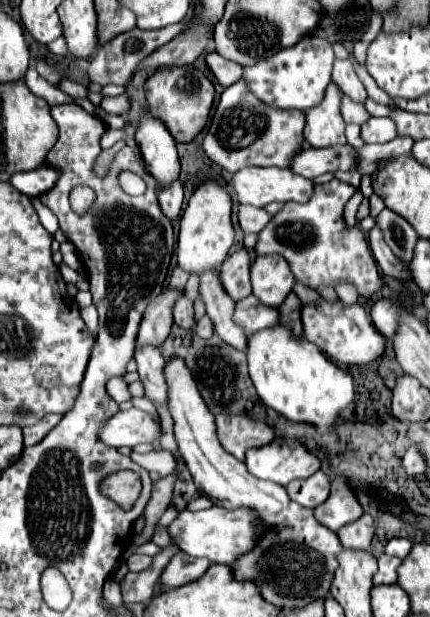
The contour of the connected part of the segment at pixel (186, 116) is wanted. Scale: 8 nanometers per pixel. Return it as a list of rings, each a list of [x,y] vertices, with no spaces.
[[[192,66],[184,68],[158,68],[144,84],[146,90],[146,102],[150,106],[150,112],[164,120],[166,128],[174,136],[176,142],[190,142],[194,136],[206,126],[210,108],[214,102],[214,84],[208,80],[208,76],[200,70],[194,70]]]

